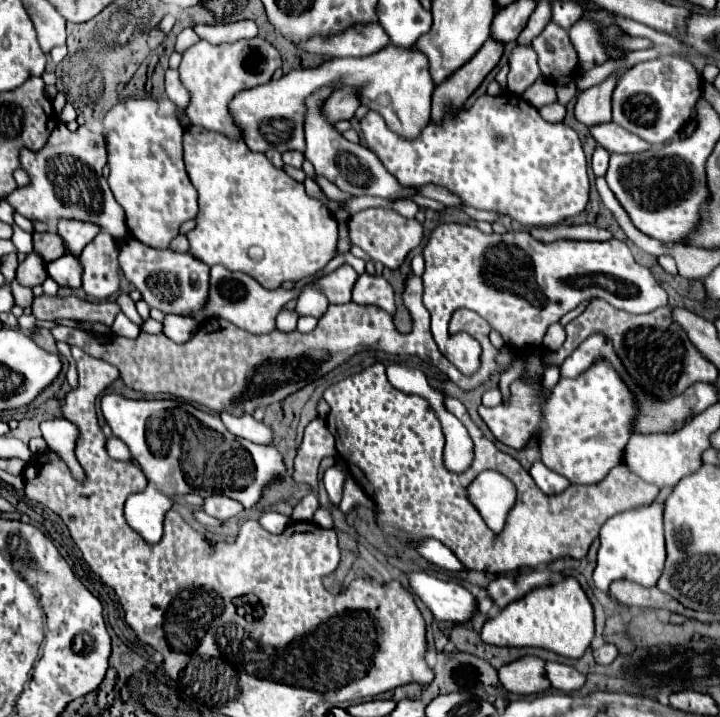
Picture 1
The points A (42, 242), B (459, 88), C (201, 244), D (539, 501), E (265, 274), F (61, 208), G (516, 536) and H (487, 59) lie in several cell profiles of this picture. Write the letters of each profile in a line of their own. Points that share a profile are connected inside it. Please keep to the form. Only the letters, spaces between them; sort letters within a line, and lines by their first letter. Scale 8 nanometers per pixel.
A
B H
C E
D G
F

